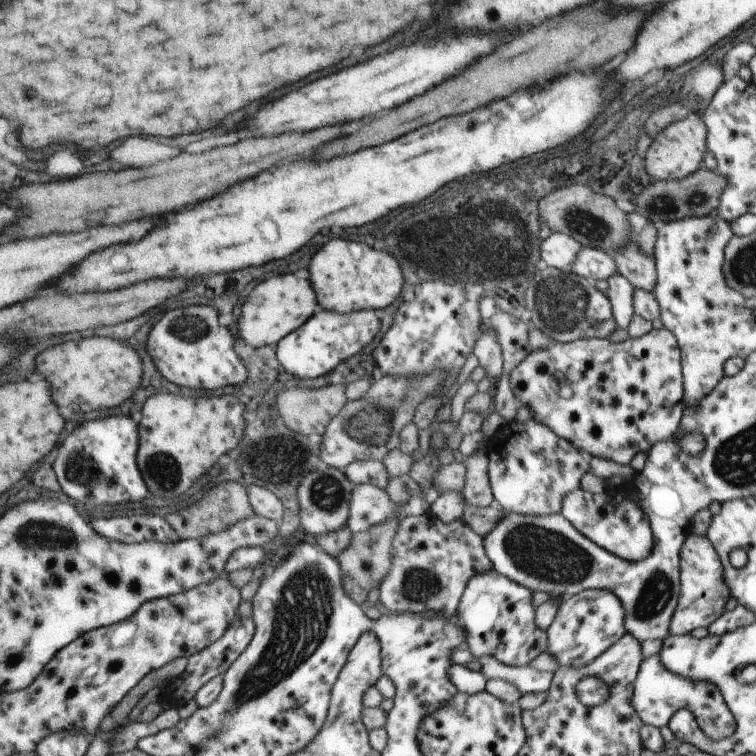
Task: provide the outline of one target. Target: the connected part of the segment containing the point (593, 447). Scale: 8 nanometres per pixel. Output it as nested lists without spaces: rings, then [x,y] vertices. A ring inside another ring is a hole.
[[[664,327],[617,343],[595,338],[567,343],[550,341],[546,348],[530,351],[511,372],[511,387],[517,400],[531,412],[533,420],[549,424],[558,437],[565,436],[565,440],[591,458],[604,458],[625,466],[631,454],[646,453],[655,443],[665,440],[673,440],[687,456],[697,456],[705,448],[701,434],[683,428],[680,348],[673,333]]]

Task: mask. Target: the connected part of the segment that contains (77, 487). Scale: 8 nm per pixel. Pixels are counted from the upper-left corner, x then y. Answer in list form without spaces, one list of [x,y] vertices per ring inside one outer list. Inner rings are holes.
[[[111,416],[87,422],[77,432],[73,432],[59,448],[55,472],[65,493],[78,502],[87,502],[93,506],[141,502],[149,496],[149,486],[148,483],[145,484],[137,466],[137,448],[139,426],[133,422],[133,418]]]

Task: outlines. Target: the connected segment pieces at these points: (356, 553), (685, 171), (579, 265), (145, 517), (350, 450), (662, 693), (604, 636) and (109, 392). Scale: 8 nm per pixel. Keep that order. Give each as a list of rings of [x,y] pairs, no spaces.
[[[391,518],[383,524],[375,524],[363,532],[352,533],[352,542],[335,558],[339,562],[343,592],[357,604],[364,604],[373,588],[378,588],[391,566],[391,543],[401,519]]]
[[[693,115],[691,118],[685,116],[652,138],[643,162],[651,180],[654,181],[656,178],[661,178],[661,181],[679,180],[697,171],[703,152],[705,152],[705,126],[699,118],[693,118]]]
[[[581,247],[570,264],[569,272],[594,282],[607,280],[616,270],[608,253],[596,248]]]
[[[133,514],[133,516],[115,516],[115,518],[97,518],[93,528],[101,536],[121,542],[161,541],[174,543],[181,538],[166,517],[155,514]]]
[[[429,372],[429,376],[380,376],[359,400],[347,402],[343,410],[328,423],[320,442],[320,459],[328,467],[342,470],[355,460],[382,461],[388,452],[399,448],[398,432],[413,418],[413,410],[419,402],[438,392],[445,383],[443,372]]]
[[[659,653],[647,657],[640,664],[640,672],[633,683],[632,701],[640,720],[649,726],[661,728],[668,726],[669,719],[681,708],[687,708],[690,715],[695,716],[699,729],[713,740],[723,740],[731,736],[735,730],[735,719],[721,694],[713,684],[693,682],[693,680],[669,672],[661,664]]]
[[[591,589],[564,598],[556,608],[547,632],[547,652],[555,658],[559,668],[581,668],[603,654],[623,634],[624,608],[619,599],[605,589]]]
[[[85,338],[81,342],[65,342],[45,350],[37,358],[37,368],[53,382],[53,400],[81,412],[107,410],[121,406],[141,386],[143,360],[137,350],[113,338]]]

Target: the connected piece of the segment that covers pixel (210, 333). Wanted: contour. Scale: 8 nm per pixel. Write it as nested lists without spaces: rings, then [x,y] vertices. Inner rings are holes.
[[[189,305],[186,307],[175,308],[171,312],[167,311],[165,318],[159,320],[153,326],[153,332],[147,340],[149,344],[149,354],[153,356],[157,368],[161,370],[161,374],[165,378],[169,378],[175,384],[183,384],[187,388],[195,388],[195,390],[221,390],[225,386],[237,386],[237,384],[245,384],[247,378],[251,378],[251,372],[247,372],[247,367],[243,364],[243,359],[239,358],[239,354],[235,352],[235,336],[229,332],[229,328],[225,328],[219,322],[219,312],[211,306]]]

